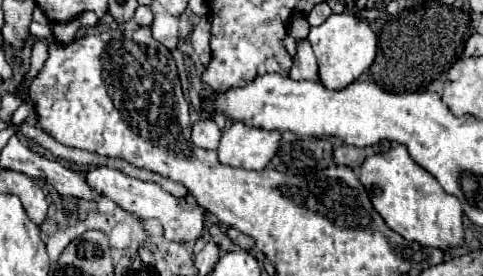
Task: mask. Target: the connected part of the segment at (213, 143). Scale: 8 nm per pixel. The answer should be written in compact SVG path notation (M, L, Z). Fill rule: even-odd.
M199 118L193 124L193 132L191 132L193 142L199 148L207 148L207 150L217 150L219 140L221 140L221 130L219 126L211 120L211 118Z

